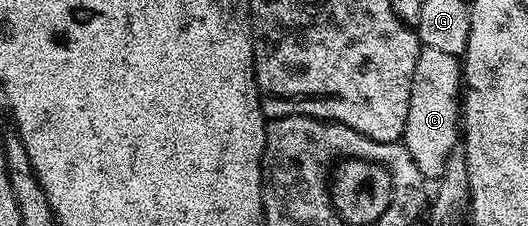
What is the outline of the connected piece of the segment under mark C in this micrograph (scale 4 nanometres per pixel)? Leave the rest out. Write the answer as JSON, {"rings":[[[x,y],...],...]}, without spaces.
{"rings":[[[432,46],[420,49],[417,68],[413,72],[413,84],[409,96],[409,116],[405,120],[401,139],[411,157],[410,165],[416,166],[427,178],[438,180],[445,172],[445,160],[449,152],[461,142],[461,91],[465,86],[465,70],[460,59],[449,52],[441,52]]]}

